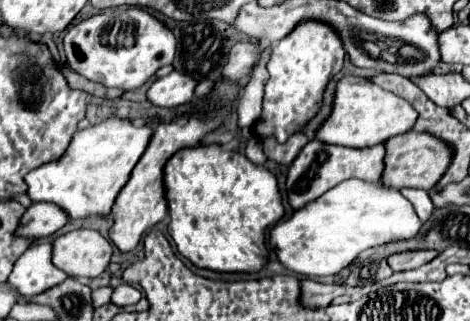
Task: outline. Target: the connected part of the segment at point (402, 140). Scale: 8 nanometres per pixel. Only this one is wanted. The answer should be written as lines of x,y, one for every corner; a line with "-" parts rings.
407,131
405,135
395,135
385,141
385,169
381,185
389,185
393,189
413,187
429,191
443,177
445,169
449,167
449,159
451,159
451,149
443,141
431,135
413,133
413,131

